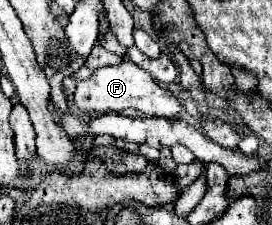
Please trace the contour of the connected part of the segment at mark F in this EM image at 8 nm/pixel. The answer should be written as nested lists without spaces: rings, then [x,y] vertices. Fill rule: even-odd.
[[[123,58],[121,64],[117,66],[105,66],[97,68],[87,80],[77,84],[75,90],[75,106],[83,112],[123,112],[127,108],[135,108],[139,112],[153,112],[155,116],[163,118],[177,118],[177,112],[181,110],[181,104],[177,98],[163,86],[159,86],[145,70],[135,66],[131,60]]]

